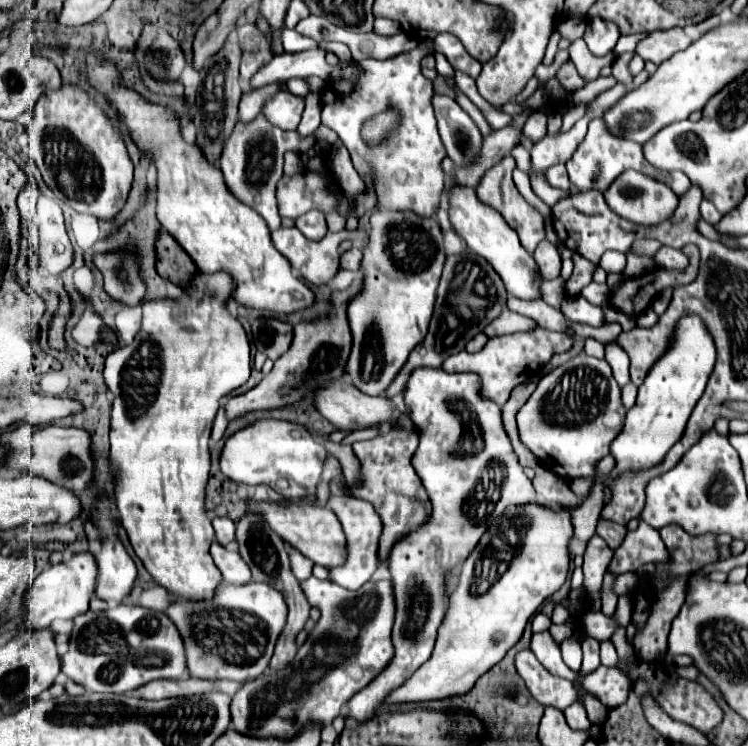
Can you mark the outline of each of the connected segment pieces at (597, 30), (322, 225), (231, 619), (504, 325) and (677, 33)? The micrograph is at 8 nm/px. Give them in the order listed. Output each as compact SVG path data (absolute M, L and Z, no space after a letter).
M589 19L583 39L593 55L607 55L609 51L613 51L619 35L621 33L615 23L605 19Z
M309 211L303 213L299 219L295 219L295 227L311 241L319 241L327 233L327 223L321 211Z
M251 581L247 585L219 585L215 589L213 599L177 599L173 601L165 613L169 615L169 619L175 623L175 627L181 633L181 639L185 643L185 657L187 657L187 673L191 677L199 677L199 679L231 679L231 681L247 681L247 679L255 679L259 677L267 665L269 659L273 655L273 647L275 641L285 625L285 617L287 617L287 605L283 601L283 595L273 589L267 583L259 583L259 581Z
M505 307L505 311L495 319L491 321L483 333L487 337L497 337L497 335L503 335L503 333L513 333L513 331L525 331L525 329L533 329L537 323L529 317L523 317L519 313L513 313Z
M681 27L667 31L653 31L647 39L643 39L637 45L637 55L641 55L645 61L653 61L655 65L661 65L673 53L687 49L689 43L691 39L685 35Z

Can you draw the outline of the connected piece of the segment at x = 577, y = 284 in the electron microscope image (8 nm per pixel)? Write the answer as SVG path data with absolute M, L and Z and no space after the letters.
M577 253L573 255L573 263L575 263L573 275L569 277L569 281L565 285L569 295L577 295L585 285L589 285L593 281L593 273L595 273L595 265Z

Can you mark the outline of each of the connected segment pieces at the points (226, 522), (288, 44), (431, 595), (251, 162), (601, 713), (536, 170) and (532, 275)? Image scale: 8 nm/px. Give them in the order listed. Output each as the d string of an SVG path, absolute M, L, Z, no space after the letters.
M213 517L213 529L221 545L227 545L235 539L235 523L229 517Z
M283 29L281 31L281 43L283 43L287 53L299 53L299 51L315 49L317 47L317 41L299 35L295 29Z
M417 367L405 387L405 407L409 417L415 421L415 425L421 429L419 435L419 447L413 455L413 467L417 475L421 477L421 483L429 495L431 501L431 515L429 521L425 521L419 529L403 535L395 541L391 553L389 553L389 571L393 581L393 595L395 595L395 623L393 623L393 647L395 655L387 663L387 667L359 693L351 697L351 701L345 707L345 715L349 723L365 723L375 717L377 709L385 703L387 695L395 691L397 687L407 681L419 665L423 665L433 651L437 629L443 623L443 615L447 615L447 599L449 591L445 585L445 579L449 573L453 573L465 559L471 555L473 547L479 543L491 521L495 521L503 511L511 505L523 505L523 503L535 503L537 495L529 481L529 477L523 473L509 437L501 423L501 409L485 401L479 393L481 379L475 373L447 373L441 367Z
M261 113L257 119L249 125L237 123L233 135L227 139L223 155L221 155L221 171L225 177L225 183L229 191L245 205L255 209L267 223L271 231L281 227L281 217L275 203L275 187L279 179L283 177L283 155L289 149L301 149L307 151L315 145L313 137L307 137L301 141L297 131L283 131L279 127L273 127Z
M591 695L591 701L583 701L583 703L585 703L585 709L587 709L591 723L601 723L605 719L607 707L603 707L603 703L599 703L593 695Z
M583 117L573 125L571 131L561 133L557 137L543 137L531 147L531 187L535 195L549 207L553 207L565 195L549 195L549 181L545 177L545 171L557 163L565 163L573 155L573 151L587 133L587 125L589 119Z
M453 185L449 189L449 193L451 193L449 195L449 201L451 201L451 211L449 211L451 225L465 239L469 249L475 251L477 255L481 255L483 259L487 259L491 263L491 267L501 275L507 293L517 297L517 299L525 299L525 301L541 299L541 285L539 285L541 275L539 275L537 263L525 251L525 247L519 243L519 237L503 221L503 217L495 209L483 205L477 199L475 189L471 189L471 187L455 187Z

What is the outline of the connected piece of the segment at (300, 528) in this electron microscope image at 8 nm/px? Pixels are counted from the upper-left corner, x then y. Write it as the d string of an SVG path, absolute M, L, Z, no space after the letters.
M249 501L249 507L255 513L261 513L263 519L269 523L269 527L283 539L287 541L293 549L303 553L307 559L311 559L317 565L323 565L325 569L339 567L347 561L347 543L345 535L341 529L341 523L337 515L327 509L327 507L317 507L317 505L289 505L281 507L273 501Z

